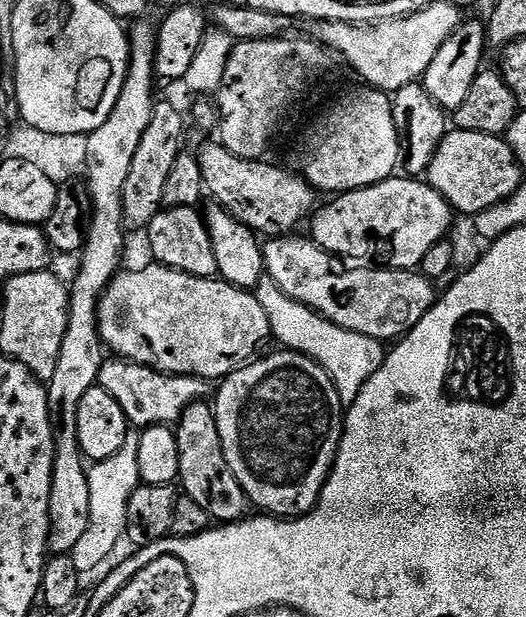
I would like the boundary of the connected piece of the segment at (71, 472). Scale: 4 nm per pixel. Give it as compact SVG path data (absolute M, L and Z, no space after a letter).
M139 22L130 29L129 39L131 42L131 57L127 63L126 82L123 83L121 94L118 95L117 103L110 112L109 118L88 135L89 149L86 158L84 175L91 198L91 222L90 230L87 231L86 244L80 253L80 272L69 288L70 306L67 311L67 329L65 338L61 342L61 354L57 358L57 370L53 370L53 378L46 381L47 389L47 413L49 422L55 430L55 461L53 462L53 474L51 475L51 493L49 494L49 510L47 511L47 547L56 556L66 556L77 546L77 541L85 534L85 526L89 526L89 482L87 481L88 465L85 463L83 451L79 448L77 438L77 410L81 398L90 388L96 387L99 371L105 359L105 349L102 340L99 339L99 297L111 283L112 278L118 275L121 265L121 252L125 240L123 207L121 206L121 192L124 189L125 179L129 176L129 166L132 165L133 157L137 154L137 148L141 144L141 134L148 129L152 120L152 110L155 105L153 98L153 82L156 83L155 74L155 51L157 42L155 32L147 22Z

